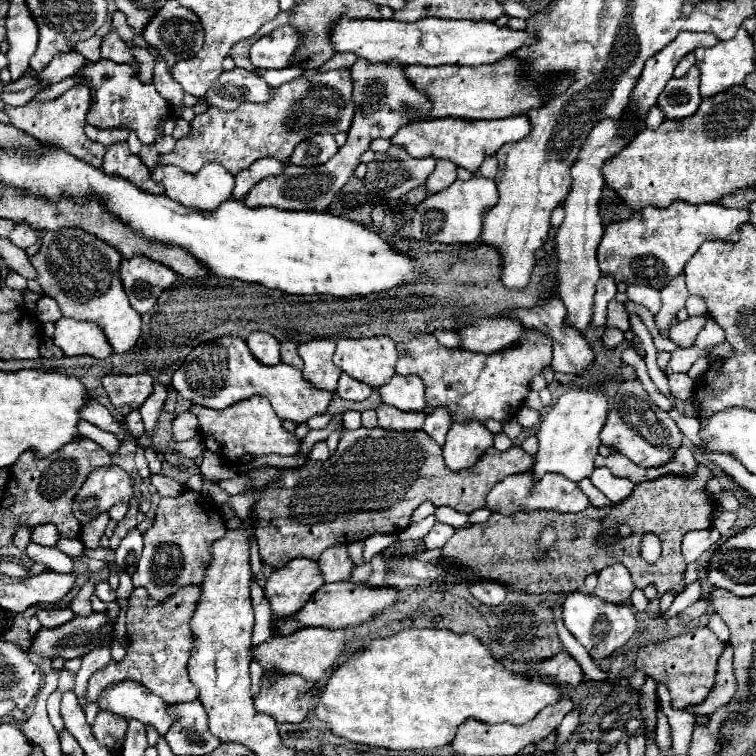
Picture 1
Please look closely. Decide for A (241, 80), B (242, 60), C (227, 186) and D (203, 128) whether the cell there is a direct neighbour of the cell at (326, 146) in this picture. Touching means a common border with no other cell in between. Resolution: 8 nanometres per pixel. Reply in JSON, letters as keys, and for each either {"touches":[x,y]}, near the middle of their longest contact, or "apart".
{"A":"apart","B":"apart","C":"apart","D":{"touches":[308,139]}}

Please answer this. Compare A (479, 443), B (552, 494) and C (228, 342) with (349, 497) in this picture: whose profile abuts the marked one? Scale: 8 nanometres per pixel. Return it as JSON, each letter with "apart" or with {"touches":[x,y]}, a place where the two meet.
{"A":{"touches":[465,468]},"B":{"touches":[501,481]},"C":"apart"}

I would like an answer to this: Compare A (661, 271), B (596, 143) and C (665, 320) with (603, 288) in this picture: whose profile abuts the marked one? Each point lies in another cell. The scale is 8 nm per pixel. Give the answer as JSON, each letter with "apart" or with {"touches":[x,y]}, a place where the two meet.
{"A":{"touches":[611,275]},"B":{"touches":[593,299]},"C":"apart"}

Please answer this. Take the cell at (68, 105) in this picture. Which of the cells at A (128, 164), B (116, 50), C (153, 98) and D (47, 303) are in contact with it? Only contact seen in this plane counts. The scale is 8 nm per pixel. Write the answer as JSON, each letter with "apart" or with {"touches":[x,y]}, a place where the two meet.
{"A":{"touches":[103,157]},"B":"apart","C":{"touches":[87,112]},"D":"apart"}

